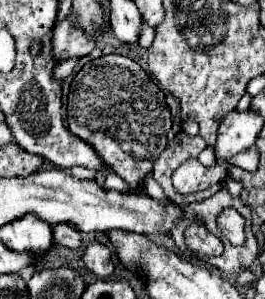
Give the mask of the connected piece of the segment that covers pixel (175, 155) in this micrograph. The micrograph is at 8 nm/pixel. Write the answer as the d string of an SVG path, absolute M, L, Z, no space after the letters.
M180 131L176 133L176 137L172 137L166 145L166 149L160 153L160 157L156 159L154 163L154 179L158 181L158 185L164 189L166 197L174 203L192 203L192 201L204 201L208 197L212 197L218 189L220 189L220 183L218 185L212 185L208 187L208 191L202 191L202 193L194 193L194 195L178 195L170 183L170 177L174 173L174 169L184 163L186 159L190 157L198 157L200 151L206 149L206 143L200 135L196 137L190 137L188 133Z

